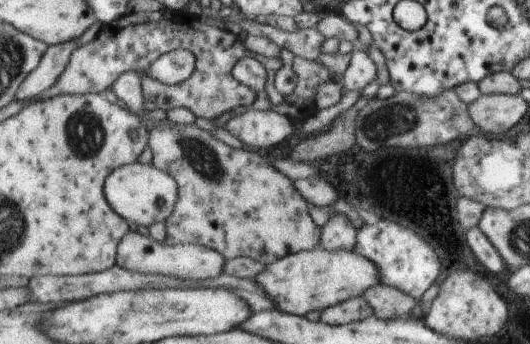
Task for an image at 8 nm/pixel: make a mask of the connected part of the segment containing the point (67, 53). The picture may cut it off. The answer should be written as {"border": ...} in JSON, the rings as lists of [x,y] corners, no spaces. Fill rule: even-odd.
{"border":[[[97,21],[85,35],[64,44],[55,44],[50,50],[39,69],[33,71],[21,86],[21,95],[17,95],[17,101],[31,101],[31,99],[43,96],[60,80],[65,70],[70,66],[72,55],[79,47],[88,44],[97,38],[102,30],[103,23]]]}

